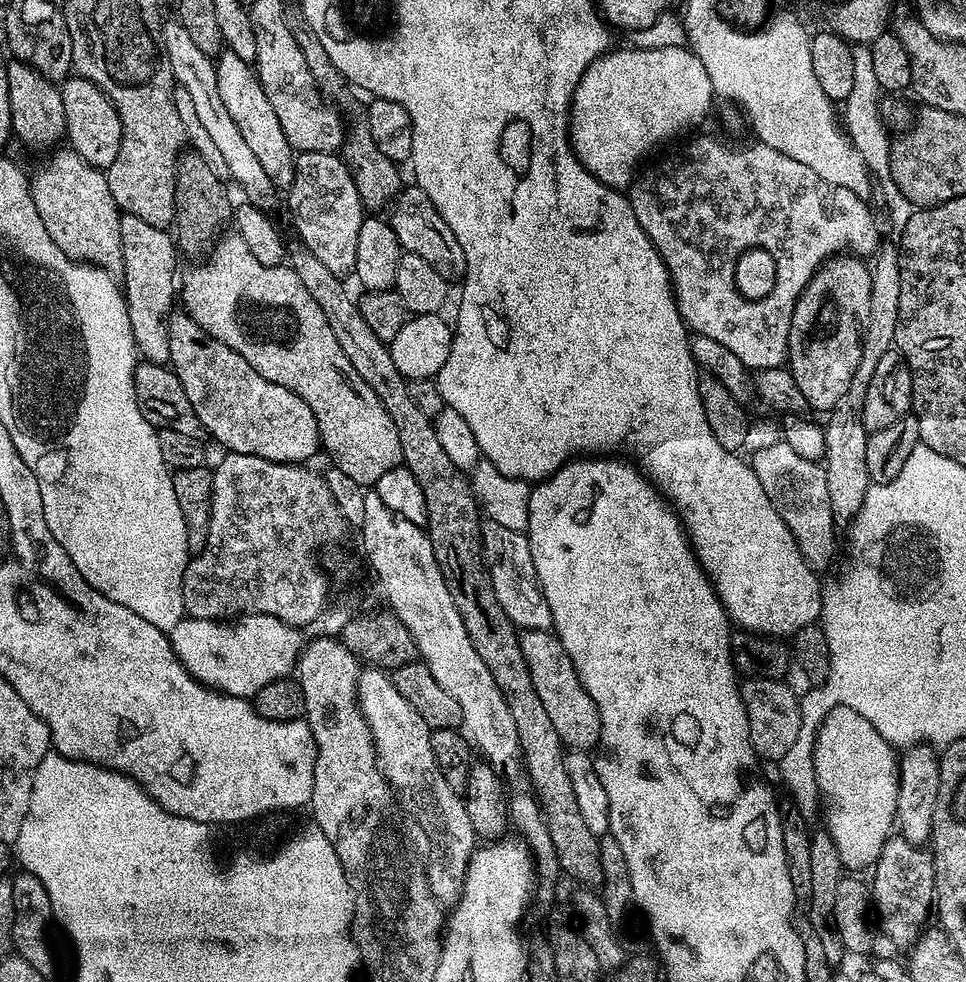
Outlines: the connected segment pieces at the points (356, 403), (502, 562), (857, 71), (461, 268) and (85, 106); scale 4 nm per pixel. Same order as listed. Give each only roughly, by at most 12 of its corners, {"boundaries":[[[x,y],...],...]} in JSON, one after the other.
{"boundaries":[[[221,235],[178,300],[286,386],[356,484],[402,464],[386,406],[290,266]],[[485,519],[494,595],[520,630],[549,631],[527,535]],[[853,45],[842,124],[898,242],[914,206],[890,174],[890,136],[869,45]],[[401,187],[390,223],[401,249],[449,282],[466,254],[422,189]],[[84,76],[59,85],[66,140],[106,170],[122,146],[110,98]]]}

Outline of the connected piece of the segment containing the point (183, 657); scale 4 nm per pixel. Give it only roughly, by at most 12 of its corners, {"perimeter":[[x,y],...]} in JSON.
{"perimeter":[[270,614],[185,618],[170,639],[199,684],[255,697],[306,636]]}

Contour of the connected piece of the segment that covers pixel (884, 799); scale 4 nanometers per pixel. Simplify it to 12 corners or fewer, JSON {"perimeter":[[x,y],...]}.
{"perimeter":[[849,708],[816,729],[822,820],[845,869],[893,835],[900,761]]}

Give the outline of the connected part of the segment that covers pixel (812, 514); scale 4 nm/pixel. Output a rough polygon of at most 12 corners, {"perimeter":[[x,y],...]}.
{"perimeter":[[782,442],[750,463],[817,574],[838,525],[823,467]]}

